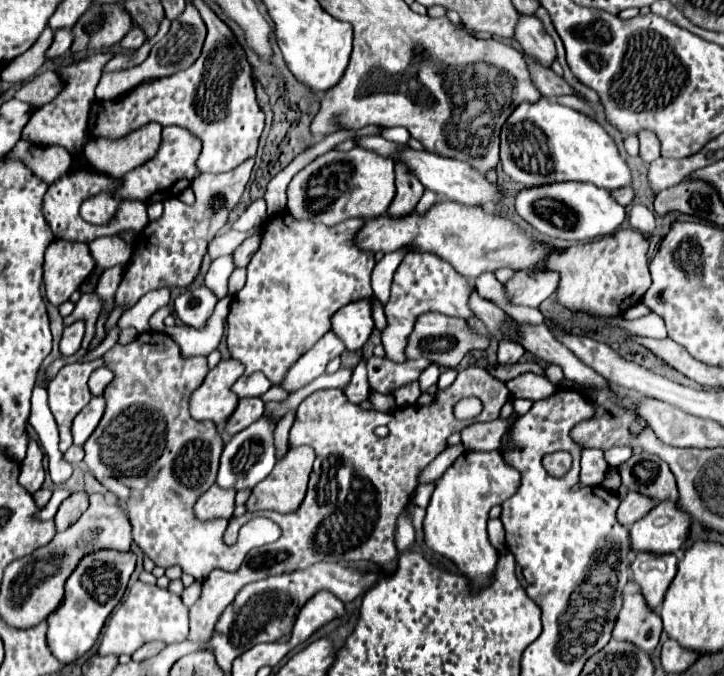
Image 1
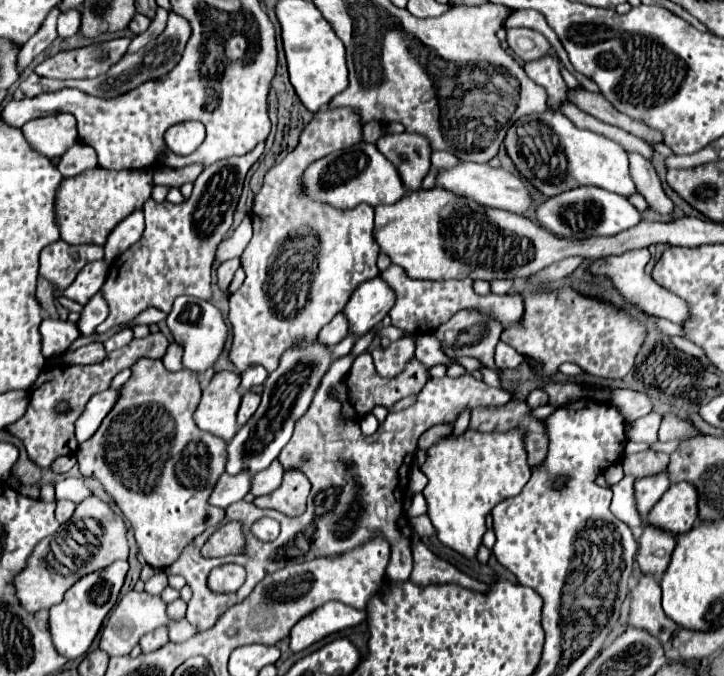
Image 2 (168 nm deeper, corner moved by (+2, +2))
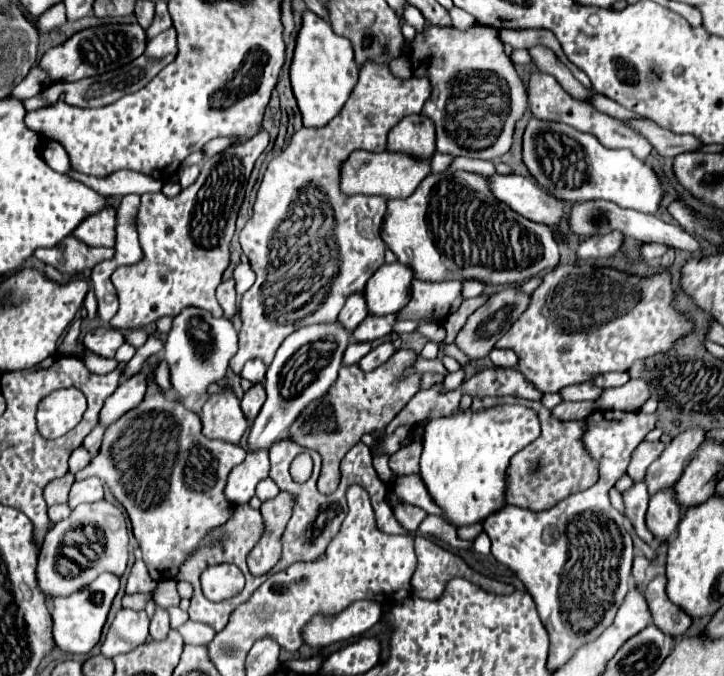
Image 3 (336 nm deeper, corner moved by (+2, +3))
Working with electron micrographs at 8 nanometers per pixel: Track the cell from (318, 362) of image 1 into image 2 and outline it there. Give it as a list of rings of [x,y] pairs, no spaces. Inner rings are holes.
[[[337,314],[321,332],[319,332],[319,342],[323,346],[335,346],[347,336],[347,318],[343,314]]]

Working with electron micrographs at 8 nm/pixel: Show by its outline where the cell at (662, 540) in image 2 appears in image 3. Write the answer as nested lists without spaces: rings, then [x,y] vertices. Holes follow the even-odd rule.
[[[673,487],[659,491],[651,497],[647,509],[647,527],[661,543],[667,541],[681,521],[681,505],[675,499]]]

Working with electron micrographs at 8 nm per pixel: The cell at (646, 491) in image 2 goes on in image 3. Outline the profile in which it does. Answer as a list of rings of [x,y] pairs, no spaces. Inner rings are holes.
[[[687,429],[673,437],[673,441],[665,447],[659,459],[647,469],[647,489],[649,493],[657,493],[661,489],[673,487],[681,473],[685,471],[687,461],[697,451],[697,447],[705,441],[705,429]]]

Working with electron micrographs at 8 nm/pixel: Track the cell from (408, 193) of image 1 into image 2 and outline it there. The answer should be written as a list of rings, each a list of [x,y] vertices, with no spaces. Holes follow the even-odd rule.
[[[409,132],[385,134],[377,140],[377,148],[395,164],[407,192],[421,188],[421,180],[431,168],[431,148],[427,138]],[[399,154],[405,154],[407,162],[401,162]]]

